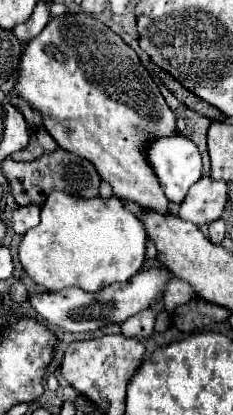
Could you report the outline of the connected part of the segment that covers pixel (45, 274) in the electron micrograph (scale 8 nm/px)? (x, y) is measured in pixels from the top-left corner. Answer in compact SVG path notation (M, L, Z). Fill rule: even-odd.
M52 191L42 205L42 221L30 229L18 247L18 259L26 275L40 287L60 291L80 287L100 291L112 283L128 281L140 271L146 253L146 231L138 217L114 195L110 199L70 197Z

